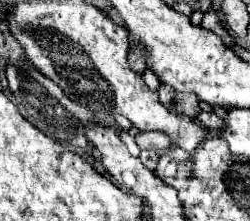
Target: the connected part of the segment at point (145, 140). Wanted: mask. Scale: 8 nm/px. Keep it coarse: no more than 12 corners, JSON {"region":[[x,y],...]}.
{"region":[[160,131],[138,133],[140,149],[164,153],[170,145],[168,135]]}

